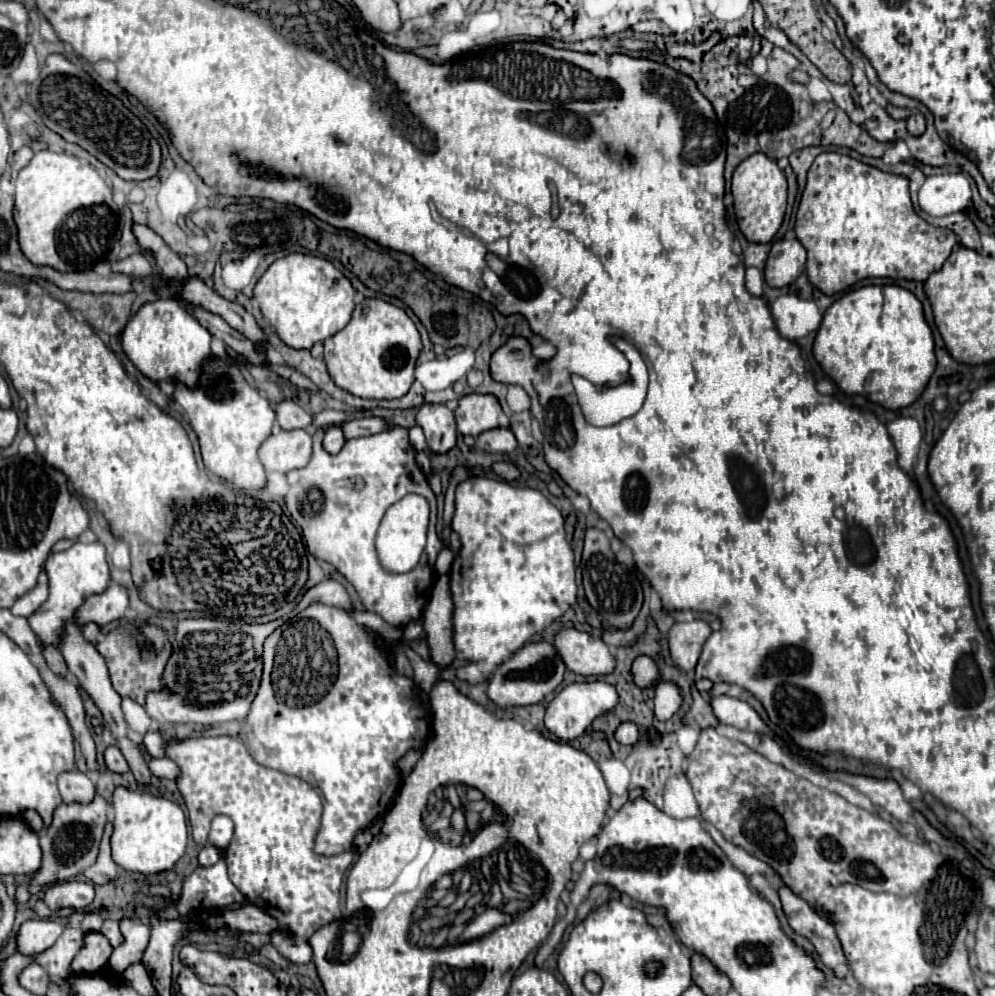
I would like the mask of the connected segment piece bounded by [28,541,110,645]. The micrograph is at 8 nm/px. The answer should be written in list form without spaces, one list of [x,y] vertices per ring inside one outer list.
[[[76,541],[70,549],[52,553],[48,557],[46,573],[50,579],[50,597],[42,605],[40,613],[34,613],[28,617],[28,623],[44,645],[56,645],[60,641],[60,631],[64,621],[74,621],[74,611],[82,605],[82,601],[94,593],[102,593],[110,585],[106,549],[98,541],[96,543]]]

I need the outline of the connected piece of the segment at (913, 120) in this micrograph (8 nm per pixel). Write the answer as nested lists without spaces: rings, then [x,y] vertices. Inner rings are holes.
[[[916,113],[916,115],[908,117],[908,119],[906,119],[906,123],[908,123],[908,133],[910,133],[910,135],[914,135],[914,137],[922,135],[922,133],[924,133],[924,129],[926,129],[926,125],[924,125],[924,117],[922,117],[920,113]]]

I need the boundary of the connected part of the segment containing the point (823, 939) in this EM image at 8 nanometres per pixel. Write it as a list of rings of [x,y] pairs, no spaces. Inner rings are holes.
[[[786,885],[778,889],[778,897],[782,901],[782,909],[786,913],[790,927],[814,945],[820,961],[830,971],[834,971],[836,977],[844,977],[850,969],[840,947],[840,941],[836,937],[834,925],[826,917],[818,915],[804,899],[794,895]]]

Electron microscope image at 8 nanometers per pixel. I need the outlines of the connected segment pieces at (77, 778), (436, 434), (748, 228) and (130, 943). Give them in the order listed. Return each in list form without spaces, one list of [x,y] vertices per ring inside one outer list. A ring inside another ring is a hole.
[[[64,771],[58,775],[58,789],[66,803],[90,803],[94,799],[94,783],[82,771]]]
[[[422,405],[416,413],[416,423],[426,435],[430,455],[444,455],[456,447],[456,421],[446,405]]]
[[[754,153],[734,169],[732,175],[732,197],[736,223],[750,243],[768,243],[782,225],[786,213],[786,177],[776,161],[768,159],[764,153]]]
[[[122,919],[120,921],[120,930],[124,935],[124,943],[120,947],[114,949],[112,957],[110,957],[110,967],[116,971],[116,973],[122,973],[128,965],[136,963],[142,959],[142,953],[148,945],[148,939],[150,939],[150,931],[144,923],[136,921],[136,919]]]

